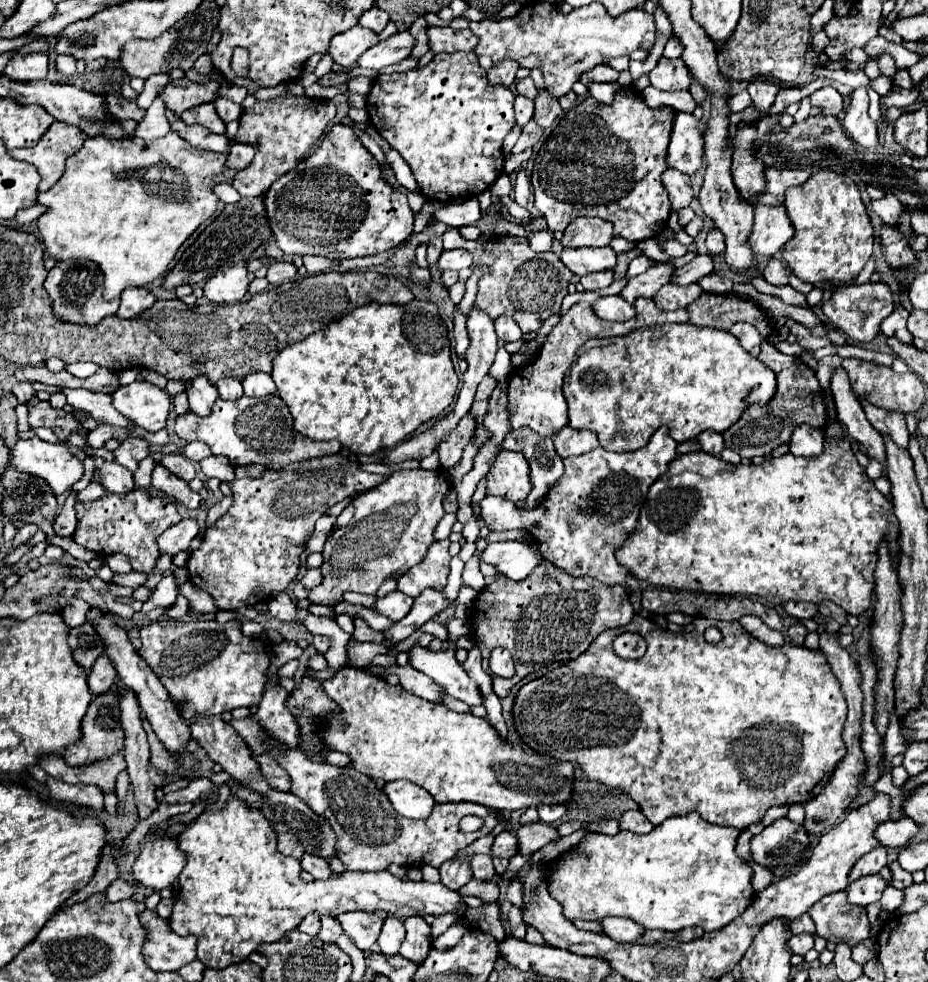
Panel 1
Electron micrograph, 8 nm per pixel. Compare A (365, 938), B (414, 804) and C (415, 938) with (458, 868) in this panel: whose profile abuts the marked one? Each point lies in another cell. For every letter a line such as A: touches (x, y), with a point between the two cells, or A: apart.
A: apart
B: apart
C: apart

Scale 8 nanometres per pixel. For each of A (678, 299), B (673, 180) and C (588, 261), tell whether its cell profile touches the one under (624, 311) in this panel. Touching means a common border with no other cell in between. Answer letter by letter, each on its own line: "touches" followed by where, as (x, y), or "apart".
A: apart
B: apart
C: apart

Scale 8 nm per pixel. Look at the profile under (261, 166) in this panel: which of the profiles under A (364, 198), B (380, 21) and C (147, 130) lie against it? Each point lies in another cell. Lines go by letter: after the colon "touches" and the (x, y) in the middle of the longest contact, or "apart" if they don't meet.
A: touches (298, 163)
B: apart
C: apart

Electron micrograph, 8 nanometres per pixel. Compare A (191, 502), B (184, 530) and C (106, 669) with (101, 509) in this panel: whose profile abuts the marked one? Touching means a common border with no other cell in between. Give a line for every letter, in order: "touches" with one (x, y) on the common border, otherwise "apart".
A: touches (170, 498)
B: touches (163, 532)
C: apart

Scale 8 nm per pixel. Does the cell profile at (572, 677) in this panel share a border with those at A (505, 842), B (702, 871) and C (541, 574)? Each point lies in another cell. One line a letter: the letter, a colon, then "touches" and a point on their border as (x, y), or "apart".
A: apart
B: touches (701, 817)
C: touches (597, 637)

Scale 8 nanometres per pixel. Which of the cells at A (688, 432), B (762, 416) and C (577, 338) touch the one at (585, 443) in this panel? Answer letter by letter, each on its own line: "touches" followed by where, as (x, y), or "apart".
A: touches (587, 429)
B: apart
C: touches (560, 430)

